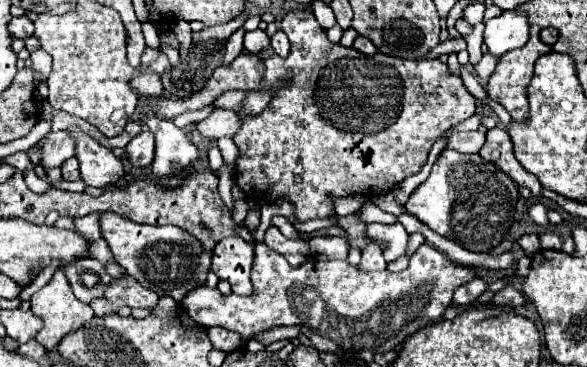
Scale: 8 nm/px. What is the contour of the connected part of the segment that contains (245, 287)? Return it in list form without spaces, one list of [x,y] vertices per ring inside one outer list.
[[[230,236],[220,240],[212,256],[212,272],[230,282],[232,292],[250,294],[254,292],[250,282],[250,270],[254,262],[254,244],[242,240],[240,236]]]

